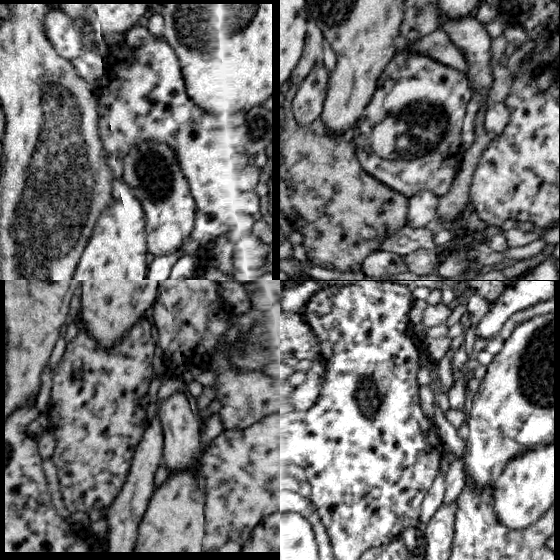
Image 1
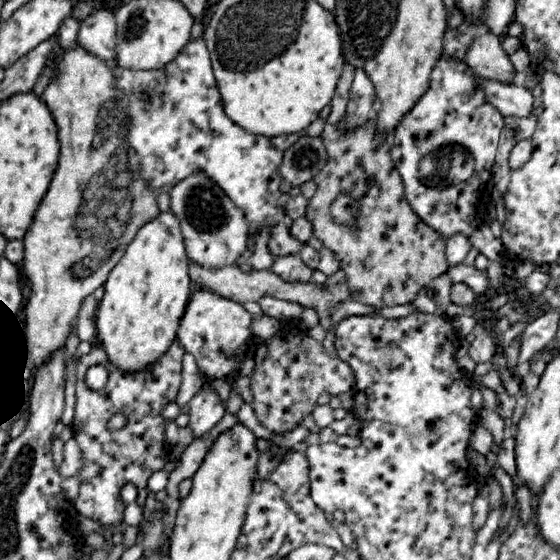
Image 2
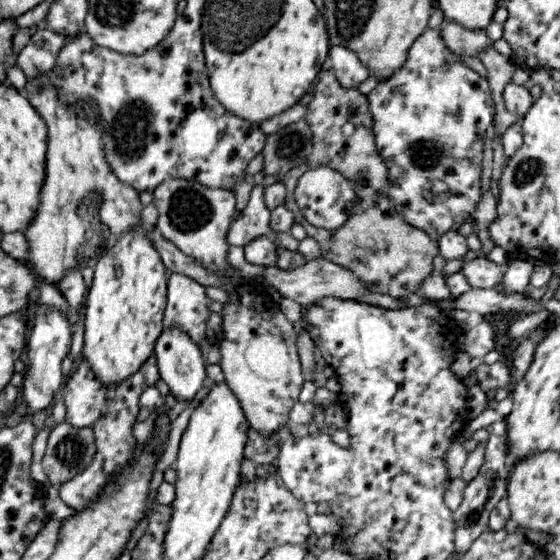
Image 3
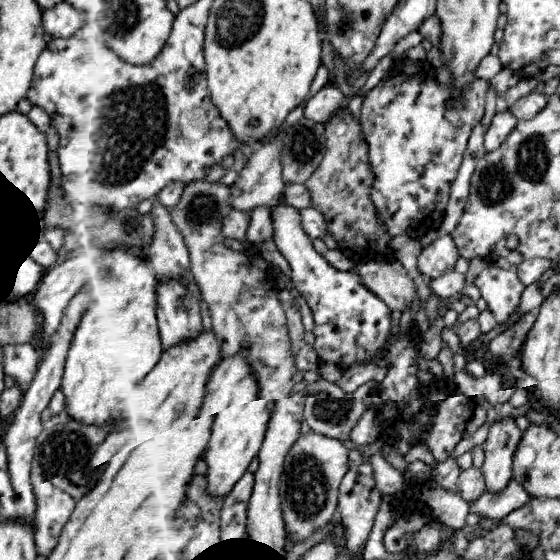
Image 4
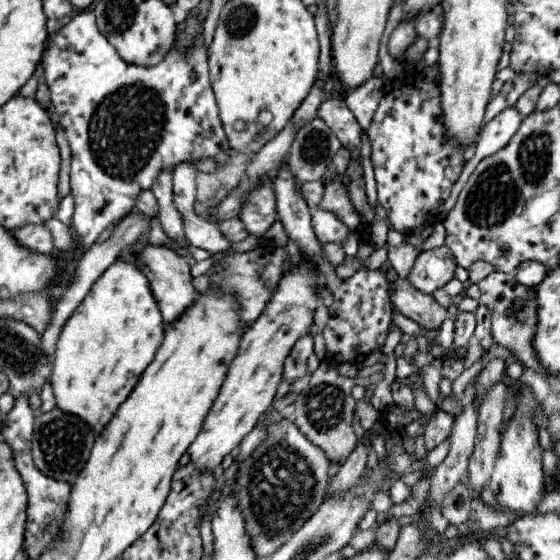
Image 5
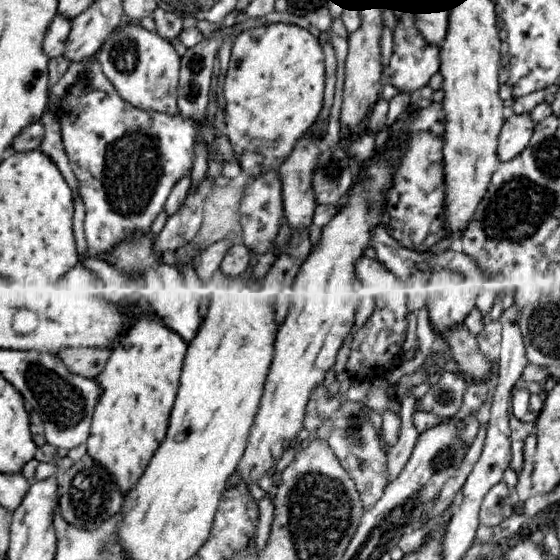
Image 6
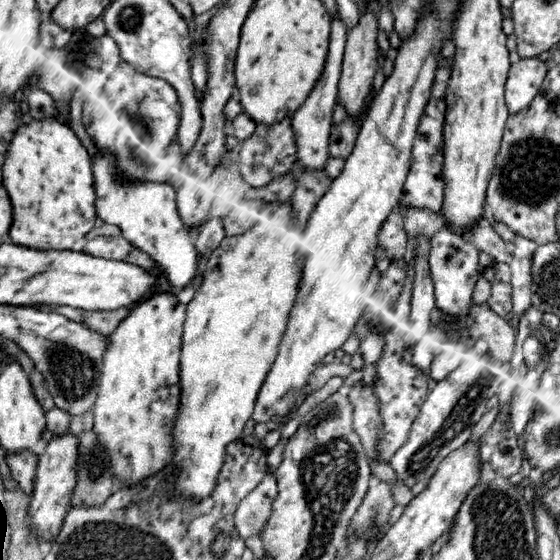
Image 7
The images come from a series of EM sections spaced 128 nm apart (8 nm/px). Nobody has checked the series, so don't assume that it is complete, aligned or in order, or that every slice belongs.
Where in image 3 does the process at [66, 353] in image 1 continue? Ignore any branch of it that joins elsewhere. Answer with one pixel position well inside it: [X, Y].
[113, 413]

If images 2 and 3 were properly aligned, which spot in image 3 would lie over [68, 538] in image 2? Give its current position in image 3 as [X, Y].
[43, 530]

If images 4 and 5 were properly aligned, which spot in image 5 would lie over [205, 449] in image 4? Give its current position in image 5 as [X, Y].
[182, 449]

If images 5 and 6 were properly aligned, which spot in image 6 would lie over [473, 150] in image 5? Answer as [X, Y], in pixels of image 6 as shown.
[488, 162]

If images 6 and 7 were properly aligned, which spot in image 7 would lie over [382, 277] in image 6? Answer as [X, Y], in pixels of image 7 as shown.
[398, 233]

